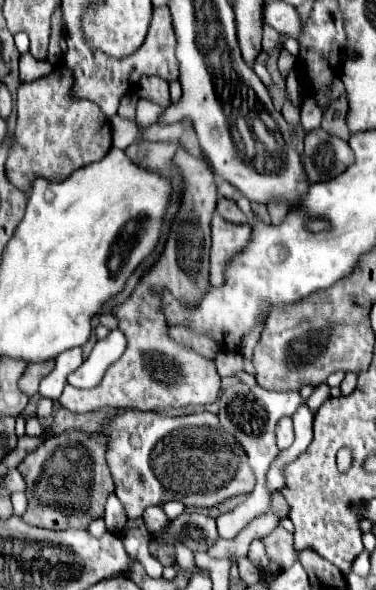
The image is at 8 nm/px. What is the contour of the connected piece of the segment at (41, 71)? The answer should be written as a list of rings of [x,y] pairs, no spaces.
[[[29,52],[21,54],[21,60],[19,60],[19,78],[21,78],[21,82],[37,80],[37,78],[49,74],[51,70],[53,70],[53,66],[47,60],[35,60]]]

